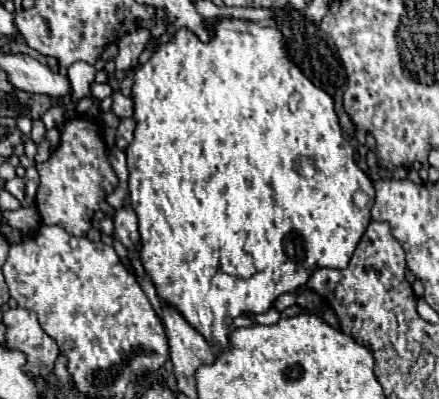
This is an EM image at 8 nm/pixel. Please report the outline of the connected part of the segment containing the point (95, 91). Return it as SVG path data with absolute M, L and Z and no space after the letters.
M92 82L90 84L90 96L92 98L98 98L98 100L104 100L106 96L112 94L112 88L104 82L104 84L98 84L98 82Z

